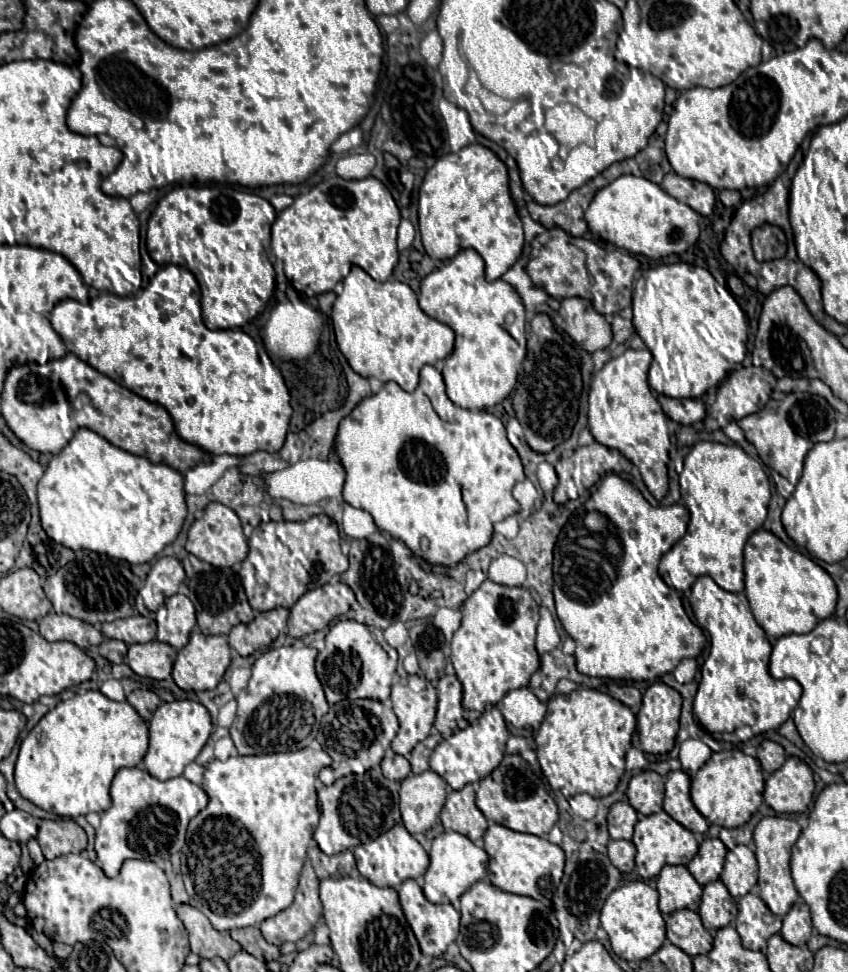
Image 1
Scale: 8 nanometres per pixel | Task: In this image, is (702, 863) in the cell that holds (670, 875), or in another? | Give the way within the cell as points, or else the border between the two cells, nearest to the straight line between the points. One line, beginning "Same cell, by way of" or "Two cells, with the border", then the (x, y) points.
Two cells, with the border (686, 866), (689, 869), (689, 872), (691, 872), (691, 874), (693, 875), (693, 878), (695, 878), (695, 880), (697, 880), (697, 882), (702, 887)

